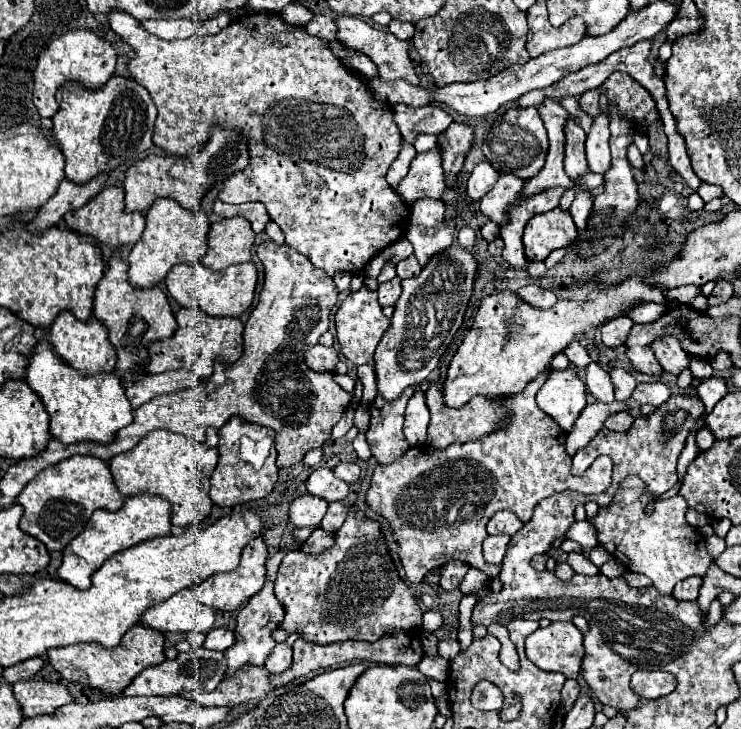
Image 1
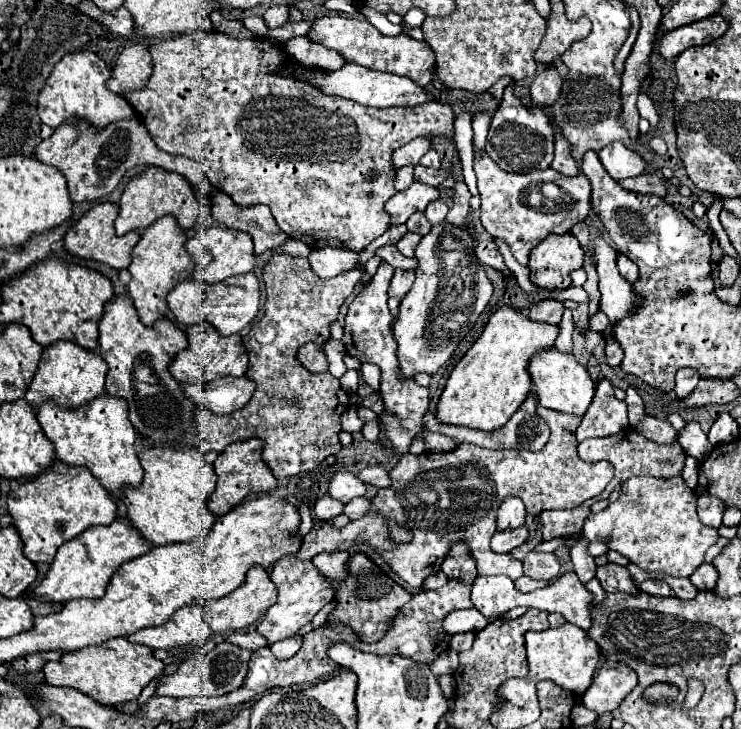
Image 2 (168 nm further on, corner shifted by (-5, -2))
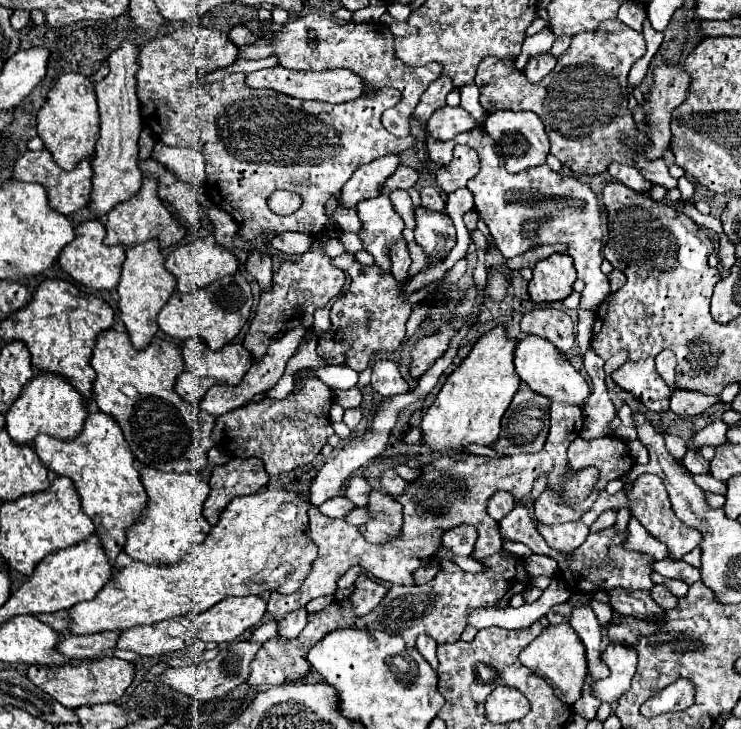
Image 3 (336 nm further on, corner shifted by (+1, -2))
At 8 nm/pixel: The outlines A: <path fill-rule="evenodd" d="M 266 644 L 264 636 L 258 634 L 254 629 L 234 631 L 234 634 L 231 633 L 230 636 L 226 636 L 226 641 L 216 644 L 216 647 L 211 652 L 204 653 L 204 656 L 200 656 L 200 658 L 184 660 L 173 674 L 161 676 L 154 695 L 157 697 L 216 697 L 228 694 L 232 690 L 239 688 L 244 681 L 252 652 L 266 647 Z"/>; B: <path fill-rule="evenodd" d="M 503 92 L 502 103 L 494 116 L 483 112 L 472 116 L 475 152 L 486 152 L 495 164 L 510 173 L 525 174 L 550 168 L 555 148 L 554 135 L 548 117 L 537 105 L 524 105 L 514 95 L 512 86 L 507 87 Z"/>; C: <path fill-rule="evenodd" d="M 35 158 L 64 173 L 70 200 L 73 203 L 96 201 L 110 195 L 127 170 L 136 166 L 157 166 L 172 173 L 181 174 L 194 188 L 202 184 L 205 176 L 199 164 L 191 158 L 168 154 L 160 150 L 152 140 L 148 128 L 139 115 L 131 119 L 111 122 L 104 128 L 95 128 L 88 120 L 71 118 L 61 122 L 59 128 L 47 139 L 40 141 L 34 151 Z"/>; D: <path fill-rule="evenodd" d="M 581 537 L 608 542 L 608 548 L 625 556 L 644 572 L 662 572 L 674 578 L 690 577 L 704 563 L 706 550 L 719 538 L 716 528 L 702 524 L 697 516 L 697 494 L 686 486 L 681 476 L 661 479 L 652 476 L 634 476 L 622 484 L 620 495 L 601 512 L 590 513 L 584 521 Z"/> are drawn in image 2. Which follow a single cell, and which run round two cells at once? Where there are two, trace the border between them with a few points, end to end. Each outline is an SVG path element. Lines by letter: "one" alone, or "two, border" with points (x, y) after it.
A: two, border (226, 641), (239, 647), (252, 651)
B: two, border (492, 116), (486, 134), (485, 151)
C: one
D: one

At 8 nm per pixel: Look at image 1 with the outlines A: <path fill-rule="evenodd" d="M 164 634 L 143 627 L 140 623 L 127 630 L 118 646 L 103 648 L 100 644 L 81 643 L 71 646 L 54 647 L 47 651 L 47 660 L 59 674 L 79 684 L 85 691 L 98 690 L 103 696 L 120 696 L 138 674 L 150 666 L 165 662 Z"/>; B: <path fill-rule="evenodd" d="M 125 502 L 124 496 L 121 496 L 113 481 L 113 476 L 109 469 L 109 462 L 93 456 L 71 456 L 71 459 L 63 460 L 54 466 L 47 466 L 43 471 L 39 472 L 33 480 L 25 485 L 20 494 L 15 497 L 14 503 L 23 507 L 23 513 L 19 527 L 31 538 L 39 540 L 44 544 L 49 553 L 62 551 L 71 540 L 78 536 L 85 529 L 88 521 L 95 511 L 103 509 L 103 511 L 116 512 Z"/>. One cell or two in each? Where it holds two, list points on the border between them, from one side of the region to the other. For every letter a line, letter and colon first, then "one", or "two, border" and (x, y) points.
A: one
B: one

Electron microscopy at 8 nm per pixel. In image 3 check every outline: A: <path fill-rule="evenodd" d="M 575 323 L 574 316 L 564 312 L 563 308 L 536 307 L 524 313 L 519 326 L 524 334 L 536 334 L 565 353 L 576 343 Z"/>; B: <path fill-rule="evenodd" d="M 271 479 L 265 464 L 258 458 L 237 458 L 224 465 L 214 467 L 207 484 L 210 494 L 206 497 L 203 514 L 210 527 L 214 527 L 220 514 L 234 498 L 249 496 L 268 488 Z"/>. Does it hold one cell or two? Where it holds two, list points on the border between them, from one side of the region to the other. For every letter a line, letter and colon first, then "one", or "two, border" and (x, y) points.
A: one
B: one

